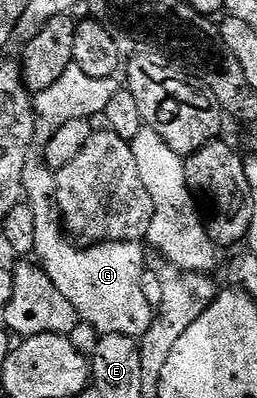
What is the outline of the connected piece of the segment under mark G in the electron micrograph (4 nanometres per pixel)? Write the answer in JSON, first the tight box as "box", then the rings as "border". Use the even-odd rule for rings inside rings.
{"box":[22,160,155,339],"border":[[[27,160],[22,176],[22,191],[25,204],[30,206],[34,220],[34,251],[33,256],[37,264],[47,273],[49,279],[56,285],[72,307],[78,312],[81,320],[87,321],[95,328],[99,335],[115,333],[135,339],[142,338],[153,321],[155,306],[146,298],[142,290],[142,264],[146,257],[142,254],[142,245],[137,241],[100,241],[83,247],[75,243],[64,232],[61,214],[56,200],[56,173],[46,168],[41,160]]]}

